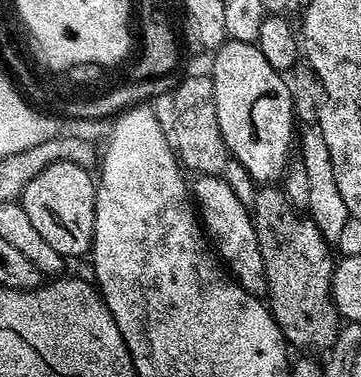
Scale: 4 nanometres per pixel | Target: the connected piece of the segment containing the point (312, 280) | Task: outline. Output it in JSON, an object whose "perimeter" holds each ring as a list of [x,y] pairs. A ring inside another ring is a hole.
{"perimeter":[[[260,186],[255,189],[250,205],[250,211],[252,214],[252,221],[254,222],[254,230],[258,234],[258,250],[262,250],[262,266],[266,270],[266,282],[268,283],[268,291],[266,293],[267,303],[272,309],[272,316],[278,322],[278,326],[282,330],[284,339],[288,341],[289,345],[296,350],[315,350],[317,353],[324,354],[329,348],[334,346],[335,339],[338,338],[340,328],[342,325],[342,317],[339,310],[335,306],[335,302],[332,300],[332,272],[334,267],[334,255],[333,249],[330,247],[330,241],[320,233],[318,226],[314,226],[314,222],[307,215],[301,214],[292,205],[283,187],[280,186]]]}

